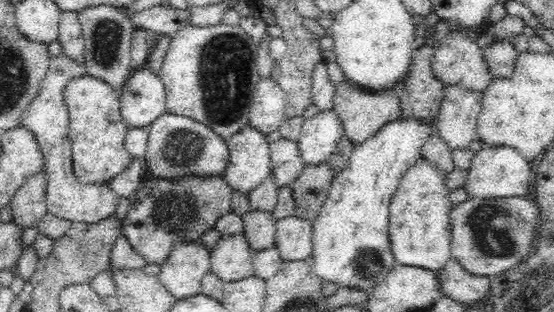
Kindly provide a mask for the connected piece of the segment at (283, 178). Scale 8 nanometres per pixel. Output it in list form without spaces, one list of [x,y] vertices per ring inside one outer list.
[[[285,137],[270,142],[272,175],[279,188],[291,185],[306,167],[297,141]]]

